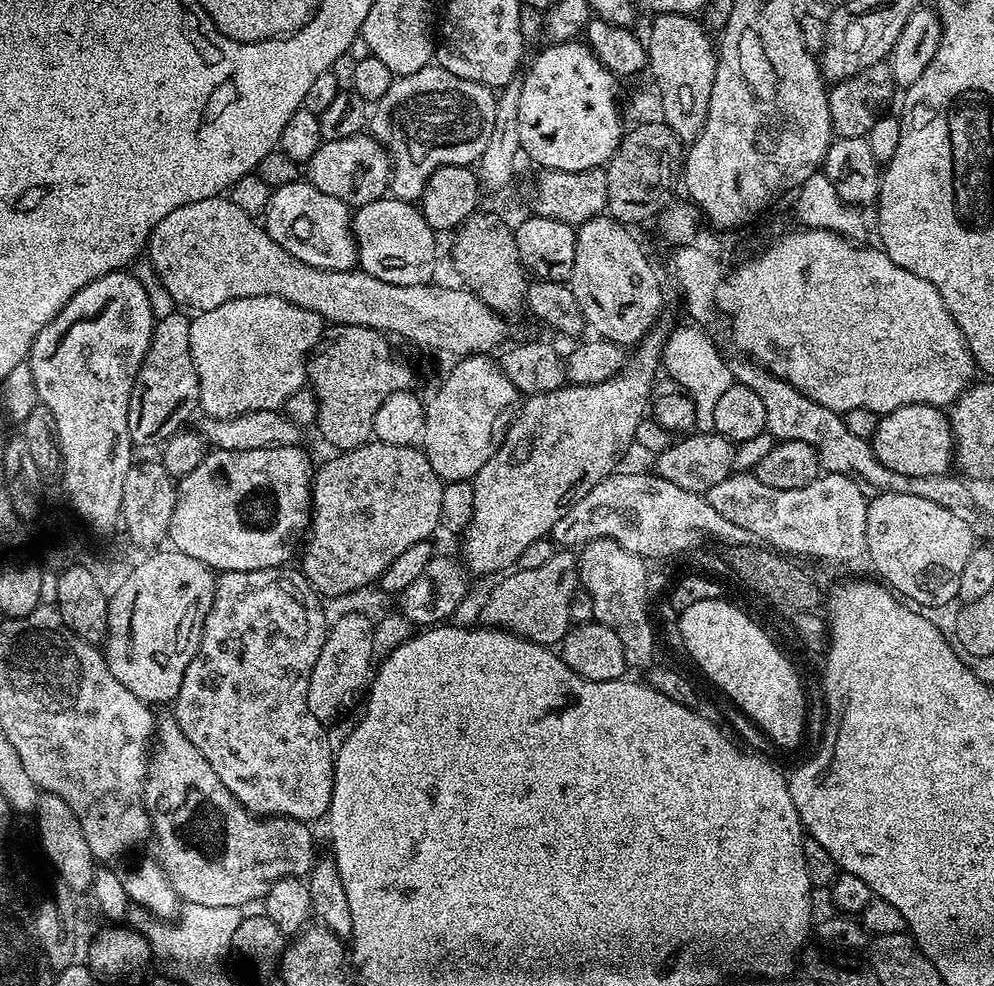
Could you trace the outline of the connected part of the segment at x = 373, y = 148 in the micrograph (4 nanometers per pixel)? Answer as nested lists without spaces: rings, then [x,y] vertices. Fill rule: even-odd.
[[[361,134],[324,141],[314,158],[308,160],[306,176],[314,186],[318,186],[318,190],[322,190],[322,194],[330,194],[330,198],[338,198],[349,206],[359,206],[379,200],[389,191],[392,162],[388,151],[376,141],[375,136]]]

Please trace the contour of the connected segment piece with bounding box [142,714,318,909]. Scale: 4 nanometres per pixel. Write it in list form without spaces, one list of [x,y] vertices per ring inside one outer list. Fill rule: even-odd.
[[[168,714],[155,721],[155,740],[156,749],[148,764],[142,799],[151,825],[151,839],[156,839],[154,859],[184,904],[243,909],[251,900],[259,901],[266,886],[281,876],[307,877],[318,854],[312,850],[312,832],[308,829],[311,827],[305,821],[292,820],[289,816],[257,818],[244,808],[242,802],[238,802],[238,798],[222,784],[222,778],[214,774],[214,766],[198,754],[198,746],[184,736],[175,715]]]

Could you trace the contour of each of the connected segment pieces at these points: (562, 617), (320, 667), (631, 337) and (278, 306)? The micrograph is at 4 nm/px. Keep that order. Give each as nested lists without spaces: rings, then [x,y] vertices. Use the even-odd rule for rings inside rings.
[[[557,551],[550,562],[546,562],[546,566],[537,566],[535,570],[520,568],[509,571],[503,577],[505,580],[489,594],[488,601],[480,612],[484,619],[481,621],[485,625],[507,630],[513,636],[533,640],[535,644],[559,645],[564,635],[570,631],[572,597],[578,591],[578,560],[568,552],[571,551]]]
[[[348,612],[340,615],[329,625],[326,642],[318,654],[318,661],[314,664],[314,669],[310,674],[310,690],[307,691],[307,705],[310,712],[314,714],[320,723],[328,724],[329,721],[342,715],[354,702],[358,692],[362,688],[364,676],[370,666],[371,660],[374,660],[373,648],[373,621],[368,620],[364,615],[358,612]]]
[[[607,214],[595,216],[593,220],[576,228],[576,249],[574,250],[574,270],[570,287],[585,321],[597,328],[605,340],[613,340],[621,346],[635,346],[652,331],[660,312],[660,280],[652,269],[650,261],[644,257],[640,244],[631,236],[629,229],[619,220]]]
[[[259,296],[258,298],[234,298],[230,302],[222,302],[222,306],[214,306],[214,310],[200,312],[191,317],[190,326],[190,348],[194,358],[194,366],[198,370],[200,379],[200,402],[199,407],[204,408],[203,415],[215,420],[230,418],[231,416],[241,416],[247,412],[274,412],[283,409],[286,398],[294,394],[306,384],[306,357],[312,349],[320,343],[320,337],[324,335],[326,327],[325,321],[316,312],[308,312],[302,306],[286,302],[277,296]]]

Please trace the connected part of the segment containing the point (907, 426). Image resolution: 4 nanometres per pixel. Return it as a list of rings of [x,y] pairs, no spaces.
[[[911,404],[883,413],[870,443],[878,462],[898,474],[945,474],[954,464],[952,427],[948,425],[947,415],[929,404]]]

